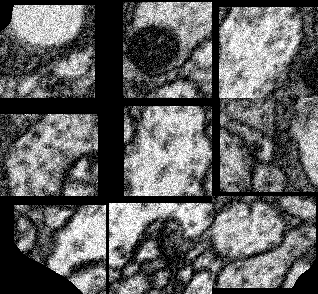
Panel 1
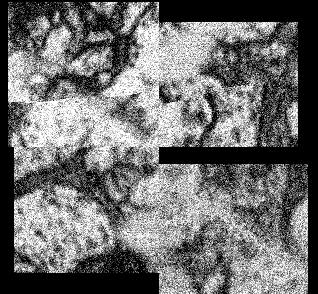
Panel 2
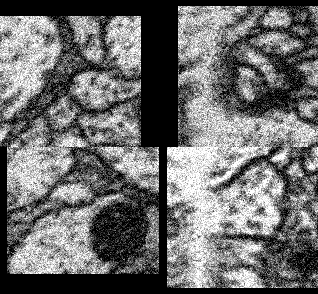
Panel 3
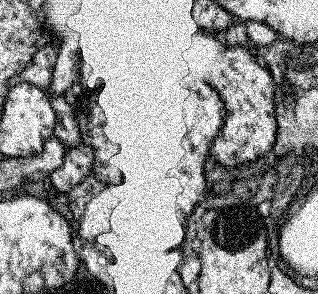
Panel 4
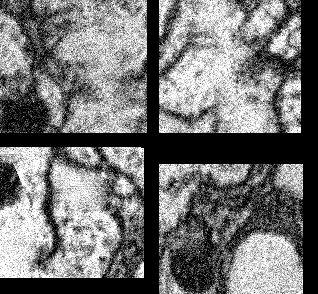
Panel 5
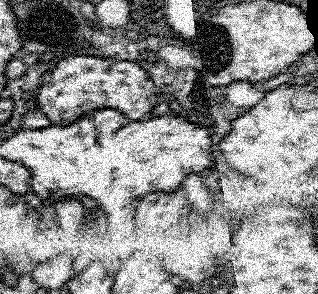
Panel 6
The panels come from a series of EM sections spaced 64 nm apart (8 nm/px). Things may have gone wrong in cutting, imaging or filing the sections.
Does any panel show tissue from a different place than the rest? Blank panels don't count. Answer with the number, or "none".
none

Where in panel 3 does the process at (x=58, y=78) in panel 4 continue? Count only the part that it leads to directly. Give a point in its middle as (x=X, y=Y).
(x=273, y=43)

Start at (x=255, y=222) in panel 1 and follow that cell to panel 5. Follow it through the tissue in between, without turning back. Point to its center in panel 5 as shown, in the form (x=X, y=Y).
(x=199, y=80)

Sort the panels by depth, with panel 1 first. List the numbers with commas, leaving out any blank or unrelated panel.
1, 6, 3, 2, 5, 4

